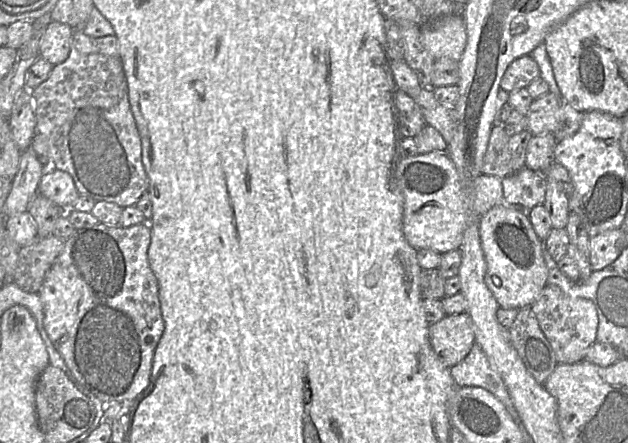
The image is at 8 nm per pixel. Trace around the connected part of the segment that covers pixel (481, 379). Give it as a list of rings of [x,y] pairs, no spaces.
[[[474,344],[469,354],[465,357],[465,359],[458,363],[457,365],[451,367],[450,372],[458,387],[463,386],[482,387],[491,392],[506,406],[506,408],[514,418],[515,422],[518,425],[521,424],[518,413],[515,410],[515,407],[511,400],[509,392],[503,382],[502,377],[496,370],[492,368],[486,354],[478,344]]]

